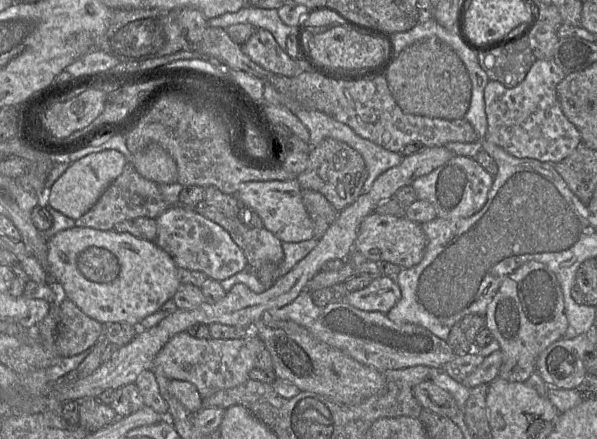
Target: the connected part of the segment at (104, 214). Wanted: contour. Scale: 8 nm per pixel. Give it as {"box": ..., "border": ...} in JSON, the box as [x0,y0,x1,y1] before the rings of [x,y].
{"box":[75,162,169,231],"border":[[[127,162],[120,176],[107,187],[87,213],[75,220],[75,225],[102,231],[112,230],[117,223],[129,219],[138,217],[156,219],[169,207],[160,192],[159,185],[143,178],[132,163]]]}

